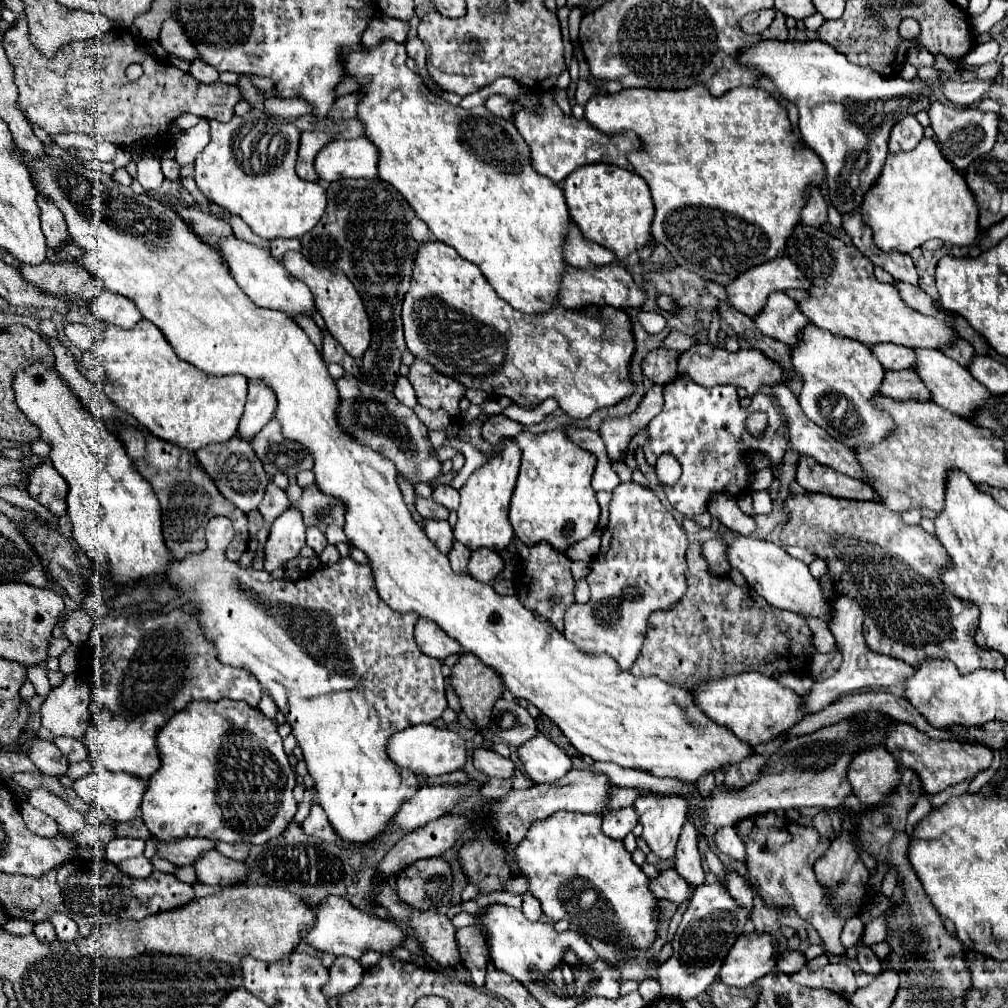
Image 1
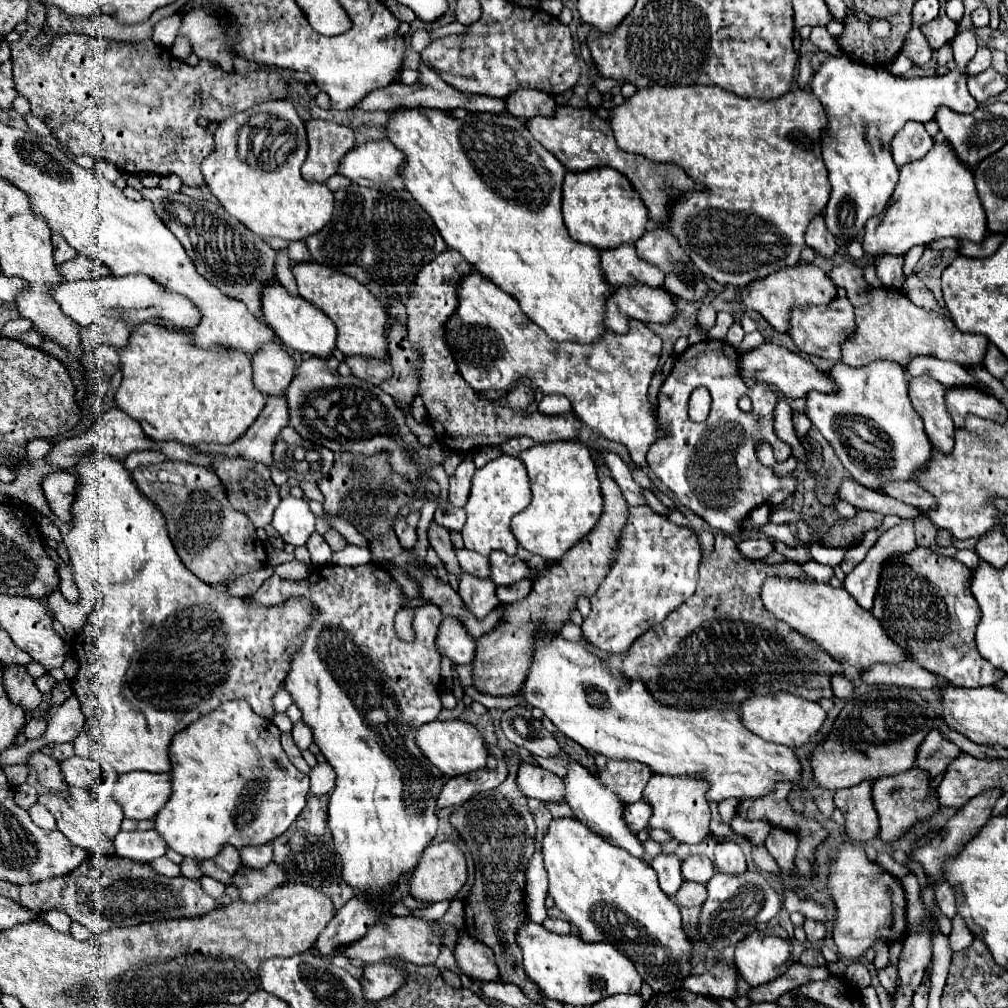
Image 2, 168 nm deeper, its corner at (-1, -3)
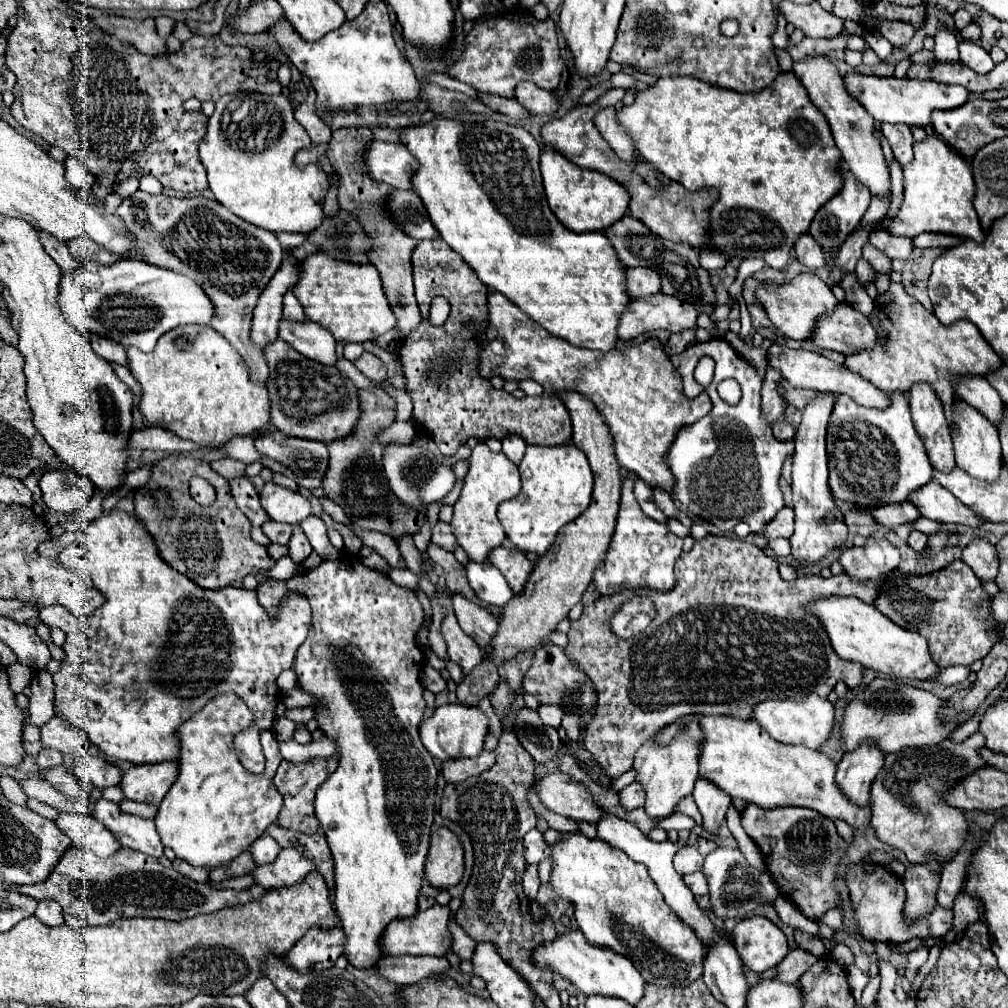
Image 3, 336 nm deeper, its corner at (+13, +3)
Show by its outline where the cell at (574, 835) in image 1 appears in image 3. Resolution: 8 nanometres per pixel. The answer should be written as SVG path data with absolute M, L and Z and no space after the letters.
M564 833L562 841L550 843L554 869L552 869L552 885L554 891L564 899L570 899L576 905L576 921L580 929L586 933L586 939L594 941L594 945L608 947L614 953L628 957L640 973L644 973L648 983L660 987L688 987L696 979L702 977L702 961L706 957L708 945L696 935L696 931L686 925L664 901L658 887L650 879L644 865L632 861L624 851L608 845L602 839L586 839L584 835L568 835Z

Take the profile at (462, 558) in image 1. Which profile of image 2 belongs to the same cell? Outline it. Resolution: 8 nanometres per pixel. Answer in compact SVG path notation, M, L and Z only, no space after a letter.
M462 573L458 579L458 593L466 599L466 605L474 615L488 615L494 607L498 607L498 599L494 595L496 585L490 579L480 579L470 573Z

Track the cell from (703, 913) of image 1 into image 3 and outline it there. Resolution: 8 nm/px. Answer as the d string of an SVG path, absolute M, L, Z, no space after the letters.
M722 847L714 849L706 857L702 873L708 877L712 911L718 917L722 917L722 919L728 919L728 917L748 917L758 905L774 903L774 899L778 897L774 881L768 875L758 873L746 861L746 857L740 853L740 849L722 849Z

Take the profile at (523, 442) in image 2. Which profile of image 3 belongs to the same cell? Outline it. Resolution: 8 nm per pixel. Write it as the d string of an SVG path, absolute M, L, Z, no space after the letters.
M508 435L508 437L504 437L502 439L502 451L504 451L504 455L512 461L512 463L520 463L522 461L522 457L524 457L524 451L526 451L526 443L524 443L524 439L520 437L520 435Z

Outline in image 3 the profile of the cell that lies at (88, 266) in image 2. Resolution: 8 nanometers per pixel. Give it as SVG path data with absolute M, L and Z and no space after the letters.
M76 237L74 241L68 243L68 247L70 247L72 255L76 257L76 261L80 261L80 263L94 261L94 263L110 265L110 263L116 263L118 261L118 255L116 253L112 253L110 249L98 245L90 237Z

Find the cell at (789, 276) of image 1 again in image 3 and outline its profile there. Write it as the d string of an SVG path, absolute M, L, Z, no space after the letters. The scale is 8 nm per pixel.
M802 273L796 279L792 279L788 285L774 285L774 283L764 283L758 291L758 299L762 301L762 307L766 309L770 321L790 339L798 341L808 341L814 335L816 323L822 315L830 315L840 301L834 297L832 289L814 273Z

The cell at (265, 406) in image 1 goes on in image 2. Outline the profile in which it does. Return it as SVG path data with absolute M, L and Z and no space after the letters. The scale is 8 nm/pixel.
M270 343L254 355L254 387L264 397L284 397L286 389L294 377L294 359L282 343Z

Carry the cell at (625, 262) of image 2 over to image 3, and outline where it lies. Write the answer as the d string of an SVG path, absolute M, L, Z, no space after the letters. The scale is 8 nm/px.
M644 267L628 269L626 277L628 277L628 293L634 299L660 293L660 275L652 269L644 269Z

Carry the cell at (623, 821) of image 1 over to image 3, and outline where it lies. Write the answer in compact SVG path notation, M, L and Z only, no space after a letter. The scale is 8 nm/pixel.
M632 783L632 785L628 785L628 787L624 787L620 791L620 799L622 799L622 805L626 809L636 809L636 807L644 805L646 793L644 793L644 789L642 789L640 783Z

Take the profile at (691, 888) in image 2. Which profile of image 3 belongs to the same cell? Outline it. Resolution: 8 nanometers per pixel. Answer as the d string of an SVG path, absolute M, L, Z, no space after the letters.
M702 871L686 875L686 887L688 887L694 895L706 895L706 893L710 891L710 889L708 889L708 881L706 881L706 875L704 875Z

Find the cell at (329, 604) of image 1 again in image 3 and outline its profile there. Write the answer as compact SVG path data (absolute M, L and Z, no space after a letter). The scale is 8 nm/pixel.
M342 555L340 561L322 561L322 565L318 565L312 571L306 571L302 575L294 575L288 581L264 581L256 591L258 591L258 599L260 603L268 609L270 615L276 615L280 601L290 593L300 593L304 597L308 597L310 607L312 607L312 625L308 629L308 637L306 641L300 645L298 653L296 653L296 661L294 661L294 671L298 675L298 687L314 697L318 697L324 707L316 707L316 719L318 719L318 727L324 731L326 737L336 739L338 743L338 753L340 753L340 763L338 769L328 777L328 781L324 781L324 785L320 785L320 789L316 791L316 817L326 833L332 857L334 857L334 867L336 867L336 897L334 897L334 905L336 905L336 913L340 917L340 925L344 931L344 955L348 959L350 965L354 965L356 969L370 969L376 967L378 961L384 957L384 953L380 953L380 941L382 935L388 927L390 921L394 919L406 919L406 917L414 917L418 915L418 895L422 889L422 881L424 881L424 861L428 855L428 847L430 847L430 825L434 821L434 801L436 801L436 779L438 779L438 767L434 757L426 751L426 747L420 741L420 723L424 717L424 697L422 697L422 685L420 685L420 671L424 669L424 655L422 651L416 647L416 633L420 629L420 623L424 619L424 611L422 605L418 601L418 597L404 589L398 587L390 581L388 575L378 573L374 569L368 569L364 563L360 563L362 559L358 555Z

